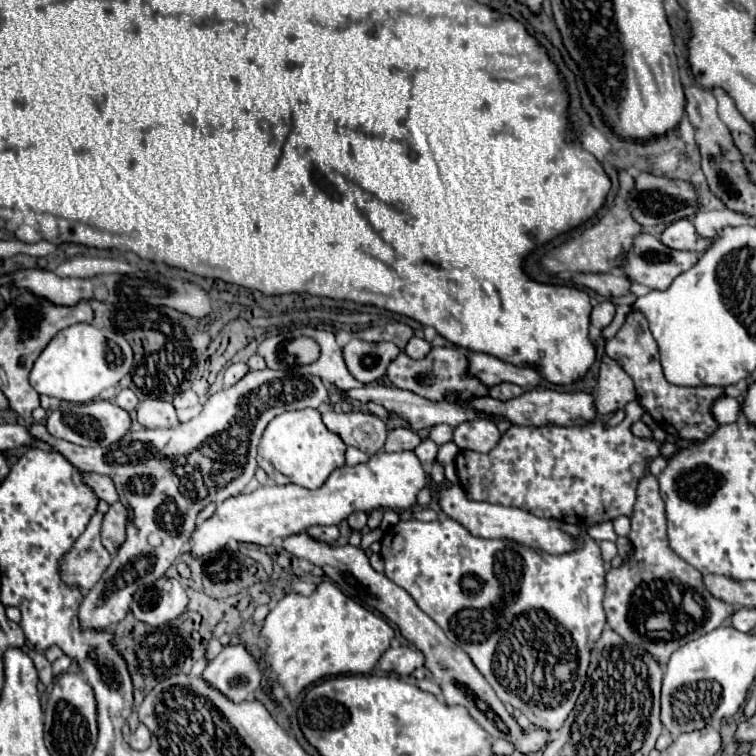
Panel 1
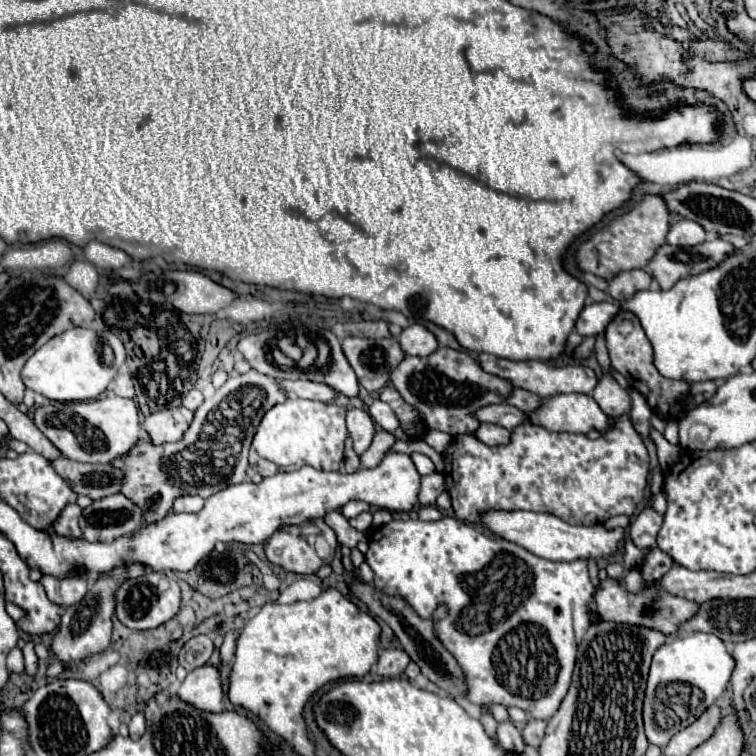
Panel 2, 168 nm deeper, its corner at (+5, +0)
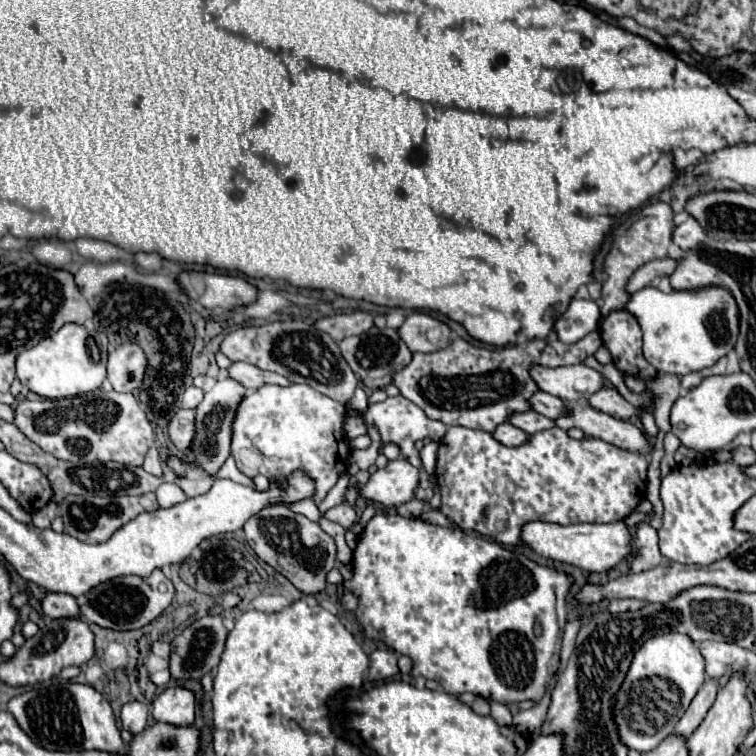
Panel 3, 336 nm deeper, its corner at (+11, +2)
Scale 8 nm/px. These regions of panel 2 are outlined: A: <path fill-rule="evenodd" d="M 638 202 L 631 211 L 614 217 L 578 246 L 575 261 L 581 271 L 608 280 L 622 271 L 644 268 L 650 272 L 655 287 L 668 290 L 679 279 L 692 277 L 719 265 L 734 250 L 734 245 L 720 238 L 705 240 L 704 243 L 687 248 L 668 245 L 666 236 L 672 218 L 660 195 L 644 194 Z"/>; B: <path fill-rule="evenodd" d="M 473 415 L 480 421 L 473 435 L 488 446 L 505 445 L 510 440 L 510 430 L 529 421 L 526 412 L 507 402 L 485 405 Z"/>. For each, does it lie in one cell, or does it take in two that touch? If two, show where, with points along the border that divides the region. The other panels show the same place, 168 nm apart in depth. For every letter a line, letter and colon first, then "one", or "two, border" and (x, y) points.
A: two, border (665, 244), (661, 244), (654, 251), (645, 268)
B: two, border (480, 423), (490, 422), (499, 424), (509, 430)

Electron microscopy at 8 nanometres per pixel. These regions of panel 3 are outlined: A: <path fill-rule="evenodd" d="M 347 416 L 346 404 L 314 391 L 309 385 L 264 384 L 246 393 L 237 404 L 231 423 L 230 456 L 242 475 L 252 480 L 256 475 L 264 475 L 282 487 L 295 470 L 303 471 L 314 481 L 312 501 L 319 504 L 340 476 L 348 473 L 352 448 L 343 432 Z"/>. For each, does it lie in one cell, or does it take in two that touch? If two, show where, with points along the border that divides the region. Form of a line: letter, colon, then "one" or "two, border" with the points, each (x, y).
A: one

